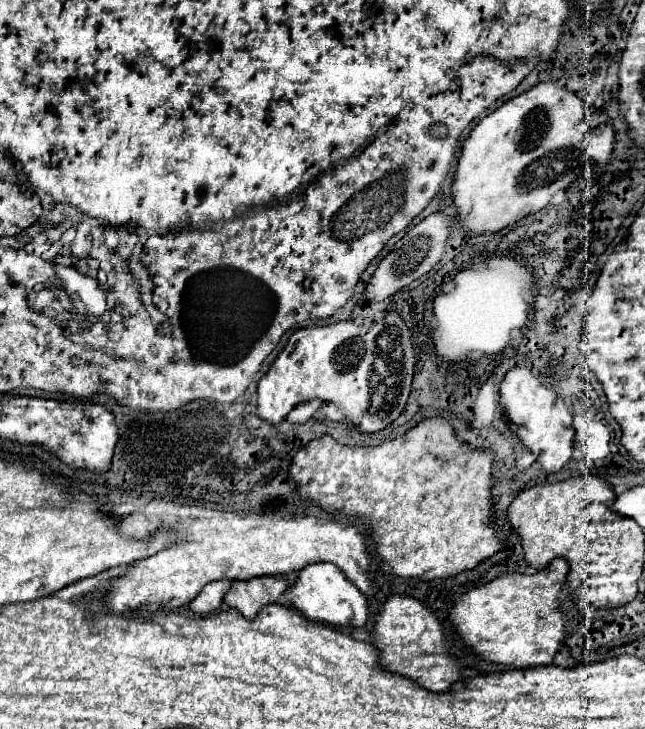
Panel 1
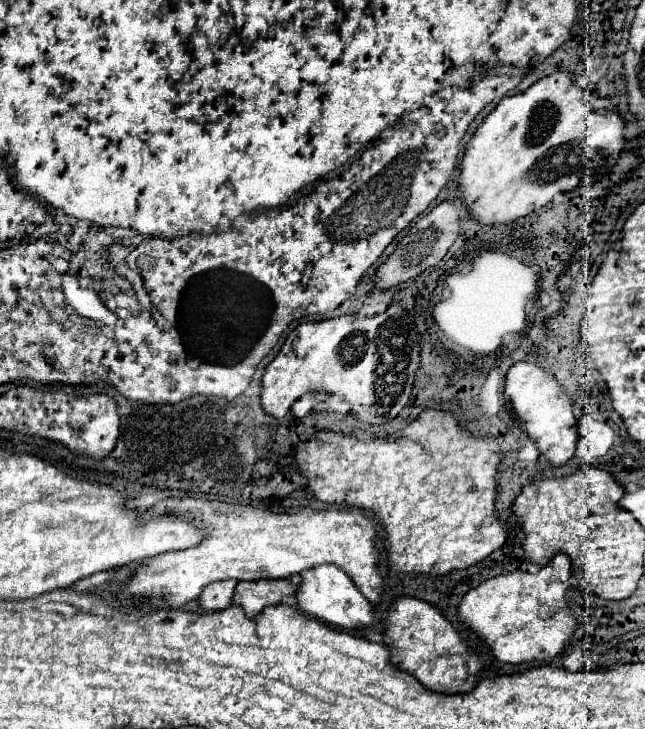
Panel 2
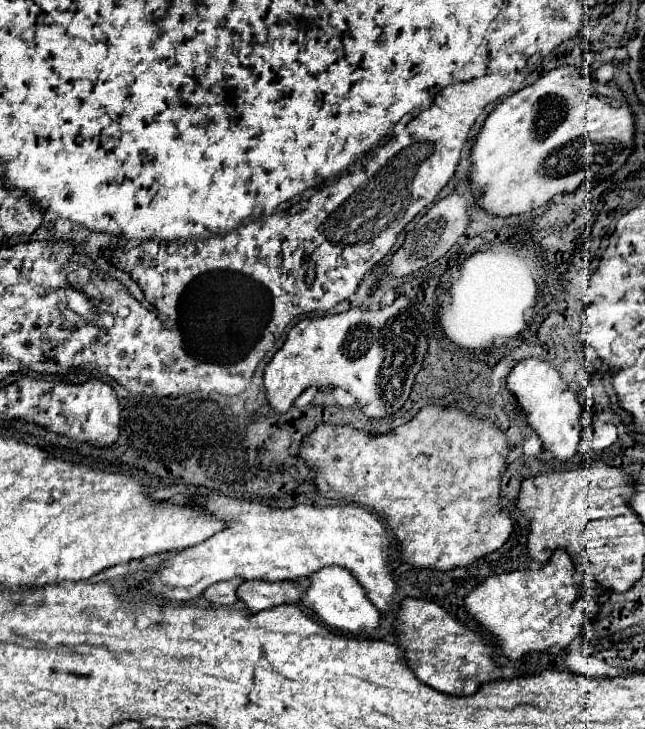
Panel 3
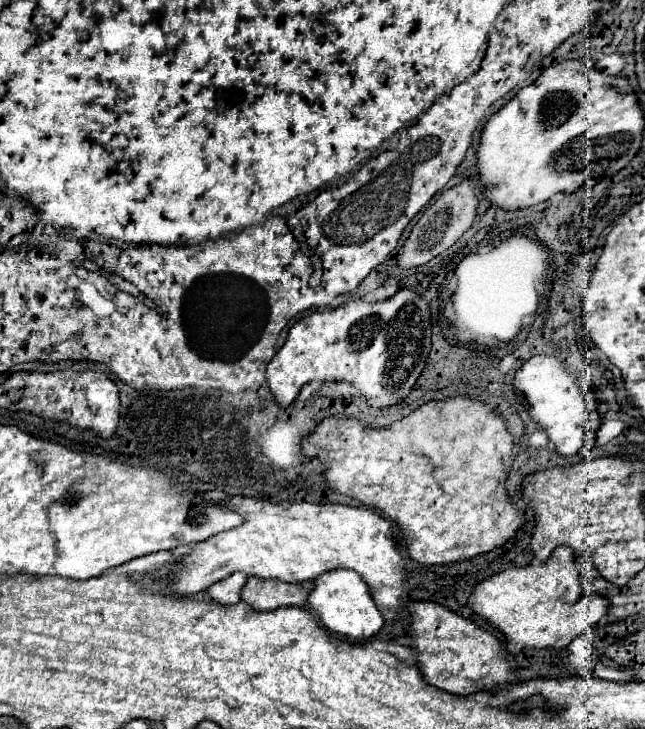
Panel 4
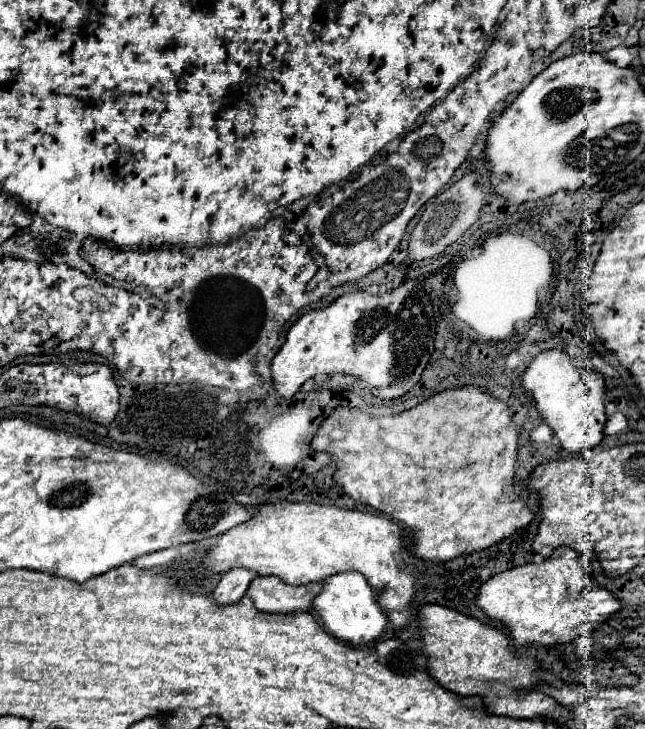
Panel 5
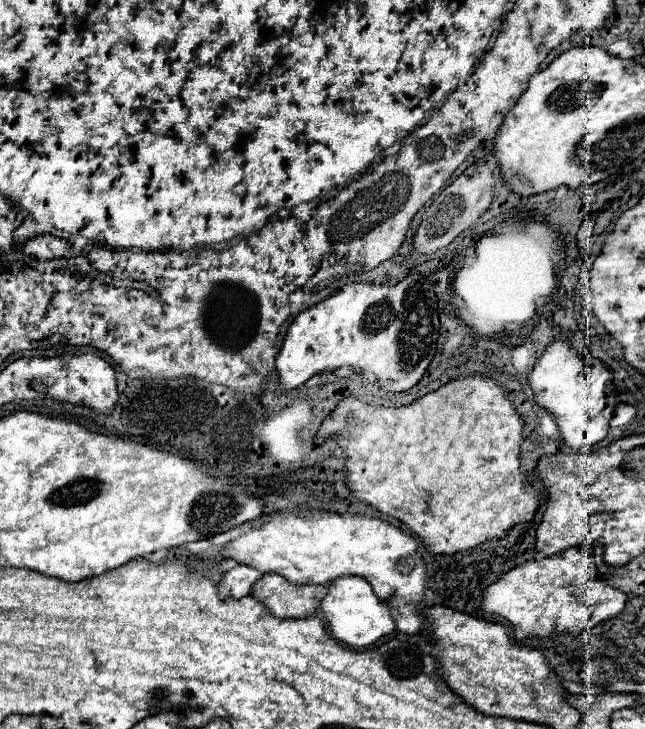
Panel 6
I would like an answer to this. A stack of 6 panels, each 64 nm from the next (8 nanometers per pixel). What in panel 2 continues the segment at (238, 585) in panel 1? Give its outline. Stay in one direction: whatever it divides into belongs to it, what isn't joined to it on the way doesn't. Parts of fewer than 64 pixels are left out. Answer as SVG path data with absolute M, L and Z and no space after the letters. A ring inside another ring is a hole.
M300 576L294 578L278 578L278 580L254 580L254 582L238 582L232 604L240 606L248 618L256 616L264 606L282 602L284 596L294 596L300 586Z

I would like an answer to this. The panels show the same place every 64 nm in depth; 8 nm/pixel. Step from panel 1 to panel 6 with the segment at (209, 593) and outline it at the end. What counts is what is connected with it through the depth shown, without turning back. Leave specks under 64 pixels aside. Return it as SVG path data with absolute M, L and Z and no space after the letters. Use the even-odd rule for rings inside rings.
M234 566L232 570L228 570L218 586L218 598L242 598L250 594L252 584L260 578L262 574L250 566Z

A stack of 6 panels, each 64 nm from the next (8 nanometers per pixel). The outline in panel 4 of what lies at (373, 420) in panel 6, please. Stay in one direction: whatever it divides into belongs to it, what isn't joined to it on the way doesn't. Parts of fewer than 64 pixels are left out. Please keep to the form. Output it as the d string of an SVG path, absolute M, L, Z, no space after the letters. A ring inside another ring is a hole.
M452 396L452 398L446 398L446 400L432 400L432 402L416 408L410 416L406 416L400 422L394 422L394 424L390 424L386 428L370 428L370 426L364 426L362 422L358 422L356 418L330 416L330 418L322 420L316 426L316 430L302 440L304 456L318 458L324 464L322 474L324 474L324 480L326 480L328 488L332 492L350 496L350 498L362 502L364 506L378 510L380 514L384 514L392 522L396 522L400 532L402 532L402 536L408 540L410 558L420 562L420 564L424 564L424 566L446 566L446 564L454 564L454 562L460 562L460 560L470 560L470 558L474 558L478 554L484 554L484 552L490 552L494 548L500 548L524 524L524 514L514 510L512 500L510 500L510 496L506 494L506 488L504 488L504 482L506 482L510 466L512 466L512 448L514 448L514 440L512 440L510 432L506 430L506 422L502 420L502 416L492 412L482 402L470 400L466 396Z

